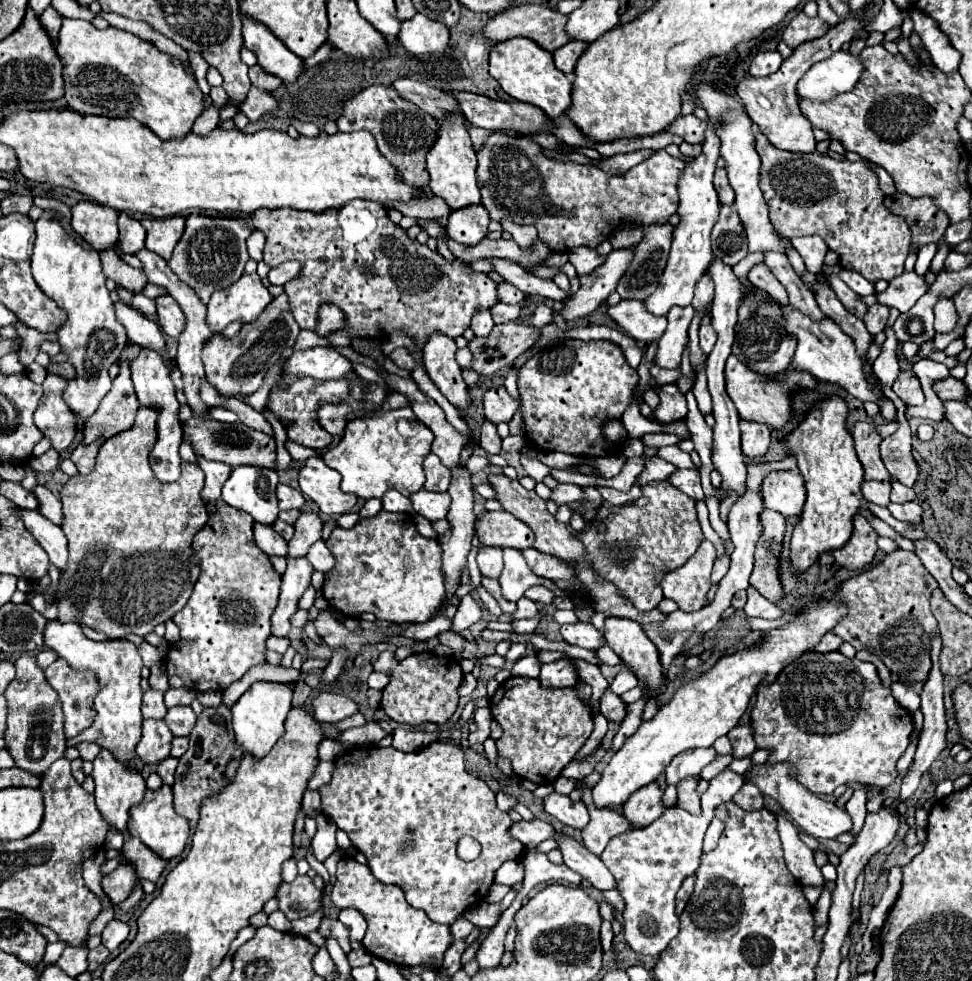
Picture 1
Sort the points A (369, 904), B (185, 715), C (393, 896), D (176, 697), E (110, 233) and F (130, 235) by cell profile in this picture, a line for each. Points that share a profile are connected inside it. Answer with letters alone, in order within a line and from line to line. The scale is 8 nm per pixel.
A C
B
D
E
F

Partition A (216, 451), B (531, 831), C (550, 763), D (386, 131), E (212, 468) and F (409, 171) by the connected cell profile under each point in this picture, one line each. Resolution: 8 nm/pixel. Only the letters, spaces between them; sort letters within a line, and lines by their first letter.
A
B
C
D F
E

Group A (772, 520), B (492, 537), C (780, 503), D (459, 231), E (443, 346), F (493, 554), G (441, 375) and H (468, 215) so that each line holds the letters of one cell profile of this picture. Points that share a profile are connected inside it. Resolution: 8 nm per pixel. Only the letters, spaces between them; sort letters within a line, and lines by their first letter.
A
B
C
D H
E G
F

